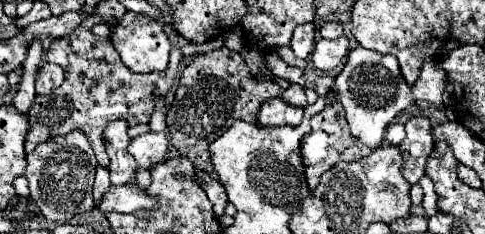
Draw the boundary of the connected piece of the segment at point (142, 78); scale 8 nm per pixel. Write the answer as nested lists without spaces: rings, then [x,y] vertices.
[[[81,22],[81,26],[73,30],[73,34],[67,34],[65,38],[57,38],[49,44],[47,62],[55,62],[65,70],[65,82],[57,90],[53,90],[53,94],[35,96],[35,102],[29,110],[31,128],[25,140],[25,152],[33,150],[33,138],[37,146],[39,142],[45,142],[53,136],[65,136],[71,130],[81,130],[83,134],[87,134],[99,164],[109,166],[109,158],[103,144],[103,130],[107,128],[109,118],[125,120],[129,126],[147,124],[153,114],[155,98],[167,96],[167,92],[171,90],[179,68],[179,60],[183,58],[179,48],[171,50],[171,60],[167,70],[135,74],[127,70],[127,66],[121,62],[109,38],[97,38],[91,32],[91,26],[93,24]]]

